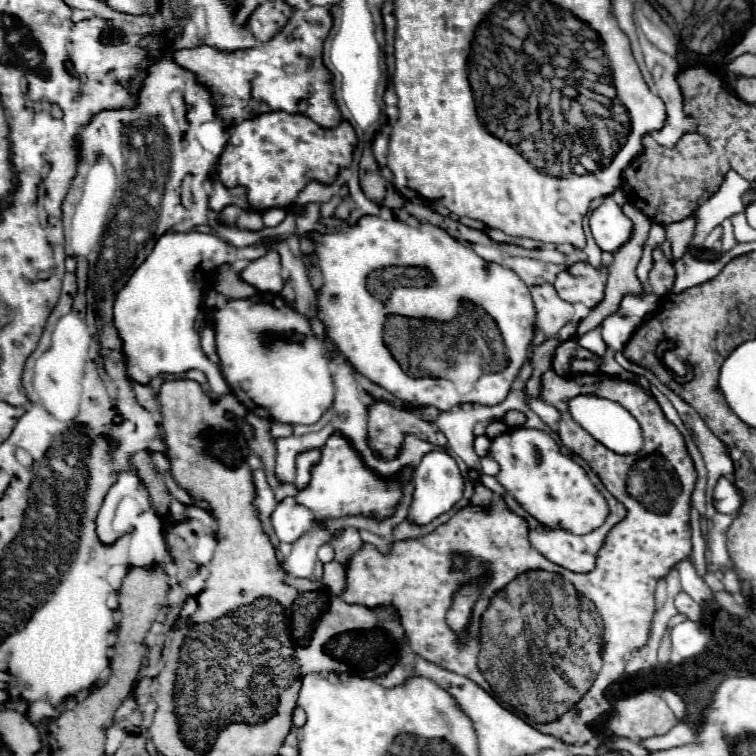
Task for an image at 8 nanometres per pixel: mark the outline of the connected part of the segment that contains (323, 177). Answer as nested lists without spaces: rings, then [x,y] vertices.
[[[284,111],[264,113],[234,127],[218,159],[218,177],[224,187],[246,187],[248,201],[254,209],[284,209],[296,201],[306,183],[314,179],[332,183],[340,167],[350,165],[354,143],[356,135],[348,121],[342,121],[334,129],[322,129],[304,115]]]

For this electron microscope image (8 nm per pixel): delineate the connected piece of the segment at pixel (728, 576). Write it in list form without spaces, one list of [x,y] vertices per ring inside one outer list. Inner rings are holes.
[[[726,571],[722,583],[724,583],[728,593],[738,593],[740,591],[740,581],[738,581],[738,575],[734,571]]]

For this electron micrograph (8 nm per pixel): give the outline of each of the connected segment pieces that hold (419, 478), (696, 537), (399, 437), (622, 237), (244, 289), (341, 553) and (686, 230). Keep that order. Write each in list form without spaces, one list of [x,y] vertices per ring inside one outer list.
[[[432,451],[422,457],[422,461],[414,473],[414,485],[416,485],[416,489],[414,489],[414,499],[410,505],[408,519],[414,521],[416,525],[424,525],[424,523],[430,523],[432,519],[436,519],[438,515],[446,513],[462,497],[464,477],[460,475],[456,461],[446,451]]]
[[[692,509],[692,517],[690,517],[690,525],[692,525],[692,543],[694,543],[694,551],[692,551],[692,557],[694,557],[694,567],[696,567],[696,573],[700,577],[704,577],[708,573],[706,569],[706,543],[704,543],[704,537],[700,533],[700,515],[696,509]]]
[[[386,401],[370,407],[368,445],[380,459],[396,459],[406,435],[416,435],[432,445],[446,445],[446,437],[432,423],[418,419],[410,409],[398,409]]]
[[[606,197],[604,203],[592,211],[590,227],[596,245],[610,253],[620,249],[632,235],[630,219],[622,213],[620,205],[612,197]]]
[[[228,265],[218,269],[218,281],[214,287],[218,293],[222,293],[226,299],[250,299],[256,295],[256,289],[248,283],[240,281],[238,273],[234,273]]]
[[[346,527],[338,537],[330,539],[330,545],[336,551],[336,561],[344,565],[344,563],[348,563],[348,559],[352,557],[352,553],[356,553],[362,547],[362,539],[360,539],[360,535],[358,535],[356,529]]]
[[[686,217],[678,223],[672,223],[672,225],[666,225],[666,235],[672,243],[672,253],[674,253],[674,259],[680,259],[688,247],[690,247],[690,239],[694,237],[694,229],[696,229],[696,217]]]

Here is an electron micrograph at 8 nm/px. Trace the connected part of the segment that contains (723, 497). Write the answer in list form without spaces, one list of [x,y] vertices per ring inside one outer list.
[[[722,477],[718,481],[716,489],[714,489],[714,505],[716,505],[716,511],[736,515],[738,509],[742,507],[742,503],[744,503],[744,495],[736,487],[734,479],[732,477]]]

